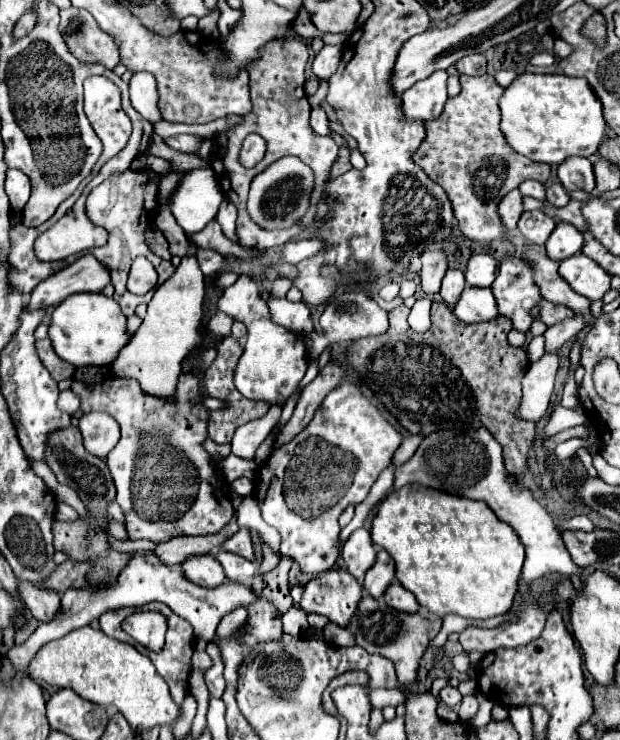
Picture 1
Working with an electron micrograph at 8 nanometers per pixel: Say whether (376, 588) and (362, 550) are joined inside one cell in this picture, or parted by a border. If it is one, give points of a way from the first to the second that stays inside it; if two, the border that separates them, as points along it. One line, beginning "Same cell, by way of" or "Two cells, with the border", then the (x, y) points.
Two cells, with the border (364, 578), (365, 573), (371, 568), (371, 565), (375, 562), (376, 550)

